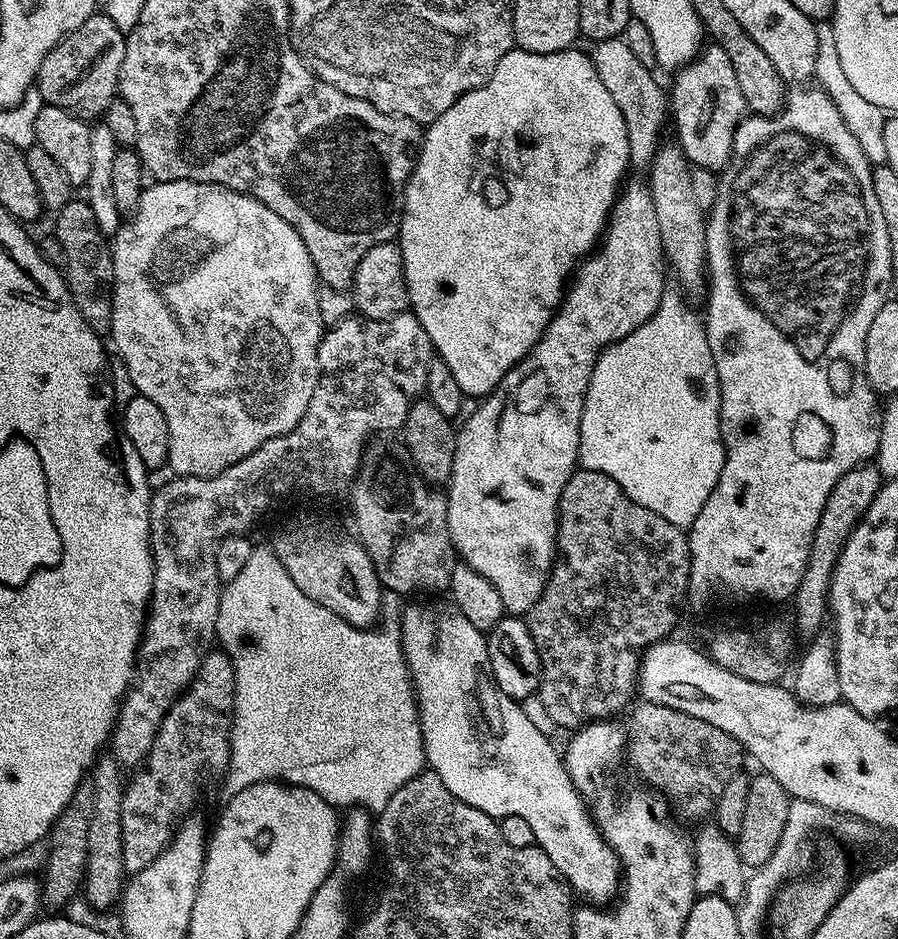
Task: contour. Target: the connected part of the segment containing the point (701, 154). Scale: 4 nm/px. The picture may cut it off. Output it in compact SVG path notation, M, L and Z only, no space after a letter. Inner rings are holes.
M709 43L691 64L679 69L675 76L672 92L670 88L670 116L673 121L676 119L677 138L675 139L678 141L679 148L692 166L713 170L723 169L732 153L736 127L746 116L742 89L738 86L738 78L734 78L734 66L730 62L730 57L726 55L726 50L722 50L720 44Z

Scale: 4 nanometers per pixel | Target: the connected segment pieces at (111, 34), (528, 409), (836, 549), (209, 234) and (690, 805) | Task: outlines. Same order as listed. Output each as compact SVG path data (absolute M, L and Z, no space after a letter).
M94 14L90 18L86 18L86 22L82 22L82 26L78 26L78 30L63 36L50 50L50 54L46 54L34 81L35 91L40 93L40 99L44 104L58 106L62 110L74 114L79 120L95 121L97 118L103 117L110 102L117 99L122 58L125 54L126 34L118 29L105 14Z
M629 179L621 187L616 203L612 206L612 213L608 215L608 223L603 236L598 241L598 247L575 269L570 283L567 285L560 307L552 316L552 321L546 326L542 338L536 345L517 362L514 367L502 378L502 382L493 392L479 401L480 404L468 416L464 425L459 425L456 434L456 449L454 450L454 466L452 467L452 479L446 485L448 498L448 525L452 535L452 544L456 548L457 557L463 563L469 564L482 578L490 578L494 590L498 590L498 598L502 598L505 609L512 614L526 614L538 602L542 594L544 584L552 573L552 562L556 559L556 511L562 490L573 472L577 471L580 459L580 419L582 418L582 406L584 395L590 382L590 374L598 362L598 358L606 348L609 348L616 340L626 338L642 322L650 319L658 310L662 298L666 294L664 288L664 272L666 273L666 259L663 252L661 231L658 230L657 211L654 210L654 200L651 198L651 190L647 183Z
M875 463L860 464L854 470L846 470L838 482L830 490L830 498L826 498L826 506L822 506L822 514L818 518L818 526L814 530L814 538L810 546L810 554L806 558L806 570L802 570L802 582L798 582L796 595L790 601L792 612L796 615L794 628L804 638L811 638L825 627L828 607L828 590L832 581L834 566L840 557L852 531L858 526L860 517L870 510L870 502L880 493L882 477Z
M193 180L149 183L143 189L130 219L132 221L129 224L128 221L121 223L110 244L114 262L110 340L116 343L115 355L125 363L137 393L150 398L166 418L166 425L169 427L166 464L173 468L177 477L213 476L234 466L234 462L242 462L242 458L258 450L262 442L270 442L270 438L278 438L294 430L302 414L306 414L306 406L310 406L310 398L320 380L318 350L322 335L314 262L310 258L310 250L306 250L306 242L298 238L290 222L278 218L274 210L270 210L253 196L236 192L232 188L223 188L221 184L203 184Z
M638 704L631 709L632 729L629 727L626 732L627 762L632 763L633 770L649 789L659 792L673 805L680 804L685 821L703 821L703 816L715 809L722 786L730 782L733 772L741 771L743 764L740 763L746 756L739 742L718 730L718 726L702 722L702 718L670 710L670 706L661 704Z

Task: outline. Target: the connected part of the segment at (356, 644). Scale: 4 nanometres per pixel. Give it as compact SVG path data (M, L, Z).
M253 547L252 553L242 567L238 576L223 585L218 606L218 622L216 623L216 640L219 647L227 652L234 666L236 675L236 689L232 703L232 753L228 759L228 770L222 777L225 793L228 796L238 794L238 790L246 790L251 784L261 784L263 780L274 780L293 786L314 790L328 804L341 806L355 806L367 810L372 814L379 814L394 798L394 790L406 786L410 778L425 771L424 743L420 729L420 711L416 708L416 694L412 686L412 677L408 674L408 663L400 645L400 614L402 604L399 599L388 598L382 604L384 625L381 628L368 628L372 626L357 626L338 618L326 606L318 606L314 598L306 598L298 586L294 586L294 578L286 574L286 566L276 557L271 547Z

